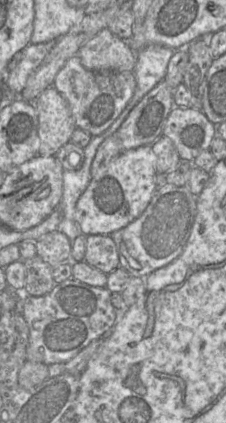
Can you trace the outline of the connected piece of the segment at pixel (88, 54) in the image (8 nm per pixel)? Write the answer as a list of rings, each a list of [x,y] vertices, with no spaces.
[[[108,28],[87,41],[77,56],[86,69],[96,72],[132,72],[137,61],[128,42]]]

